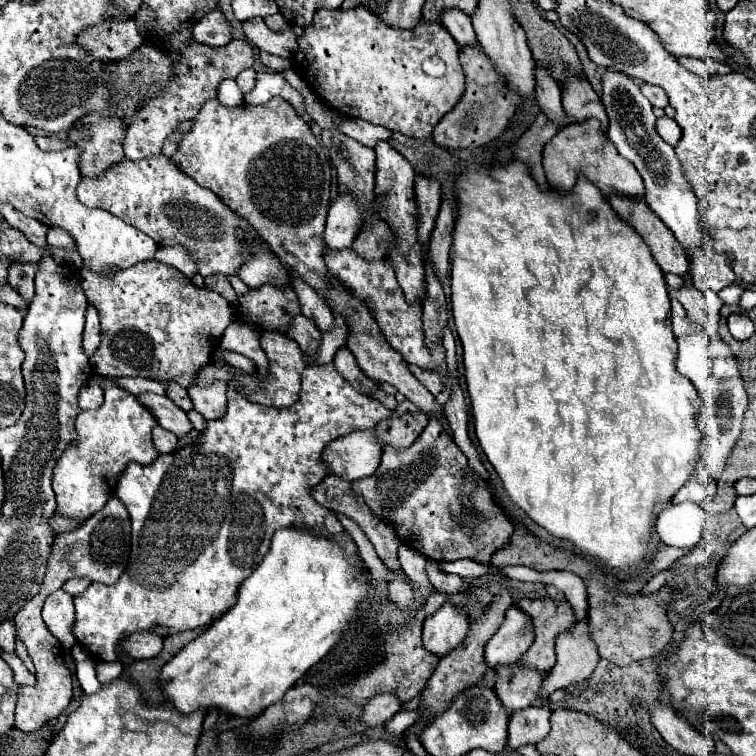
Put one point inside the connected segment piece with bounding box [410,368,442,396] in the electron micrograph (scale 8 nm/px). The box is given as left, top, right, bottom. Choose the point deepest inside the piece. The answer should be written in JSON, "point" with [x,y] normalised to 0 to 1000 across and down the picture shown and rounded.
{"point":[570,503]}

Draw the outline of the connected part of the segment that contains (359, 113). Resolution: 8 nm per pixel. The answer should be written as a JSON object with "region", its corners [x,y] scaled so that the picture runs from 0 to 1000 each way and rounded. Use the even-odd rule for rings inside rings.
{"region":[[[479,8],[463,13],[421,13],[418,29],[402,40],[402,48],[394,50],[394,66],[386,71],[386,90],[402,101],[418,124],[437,138],[439,146],[455,153],[481,156],[492,164],[503,164],[513,172],[532,175],[548,183],[563,183],[571,177],[574,167],[587,151],[593,151],[614,127],[616,103],[606,77],[608,63],[587,34],[569,34],[569,29],[556,29],[550,40],[519,40],[500,29],[495,19],[487,19]],[[579,74],[590,85],[590,95],[579,103],[566,101],[558,93],[563,77]]]}

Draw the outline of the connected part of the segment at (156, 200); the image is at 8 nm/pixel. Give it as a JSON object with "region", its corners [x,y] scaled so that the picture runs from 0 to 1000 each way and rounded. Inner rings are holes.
{"region":[[[214,204],[188,209],[188,212],[180,212],[180,214],[164,212],[153,220],[148,220],[148,225],[140,225],[132,235],[108,235],[101,254],[103,254],[103,262],[106,262],[108,270],[114,270],[119,275],[143,278],[153,288],[159,288],[167,296],[196,310],[209,325],[233,325],[233,323],[249,325],[249,331],[254,331],[259,336],[265,362],[270,368],[278,365],[278,362],[307,365],[312,360],[312,354],[328,344],[328,328],[320,323],[320,315],[315,315],[315,307],[320,302],[333,304],[333,299],[323,288],[310,283],[280,251],[267,249],[254,235],[241,230],[230,220],[230,214],[220,206],[214,206]]]}

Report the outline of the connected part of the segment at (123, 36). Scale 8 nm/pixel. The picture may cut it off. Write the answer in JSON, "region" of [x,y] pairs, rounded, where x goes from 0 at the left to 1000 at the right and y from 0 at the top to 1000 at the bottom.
{"region":[[[169,26],[164,34],[124,34],[122,40],[111,40],[106,56],[111,56],[111,63],[119,63],[127,77],[151,82],[169,77],[190,53],[185,53],[177,26]]]}

